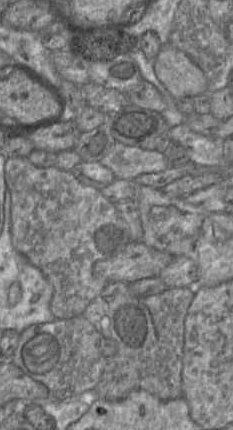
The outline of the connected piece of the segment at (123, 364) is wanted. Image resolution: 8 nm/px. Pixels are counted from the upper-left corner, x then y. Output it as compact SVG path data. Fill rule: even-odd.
M126 282L108 283L103 291L89 303L83 316L104 337L117 343L117 352L107 358L99 383L91 394L107 401L120 401L134 390L145 390L161 400L181 398L185 317L195 296L195 287L168 288L164 292L145 298L134 295Z

